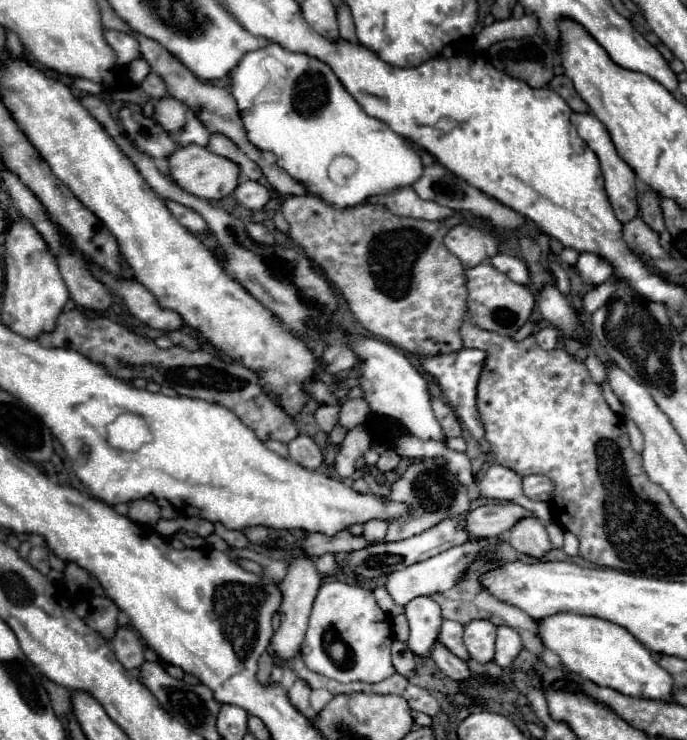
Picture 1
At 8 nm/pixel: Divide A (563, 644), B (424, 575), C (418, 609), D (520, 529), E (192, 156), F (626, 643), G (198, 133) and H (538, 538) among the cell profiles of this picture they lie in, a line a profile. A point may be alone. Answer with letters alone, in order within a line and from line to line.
A F
B
C
D H
E
G

